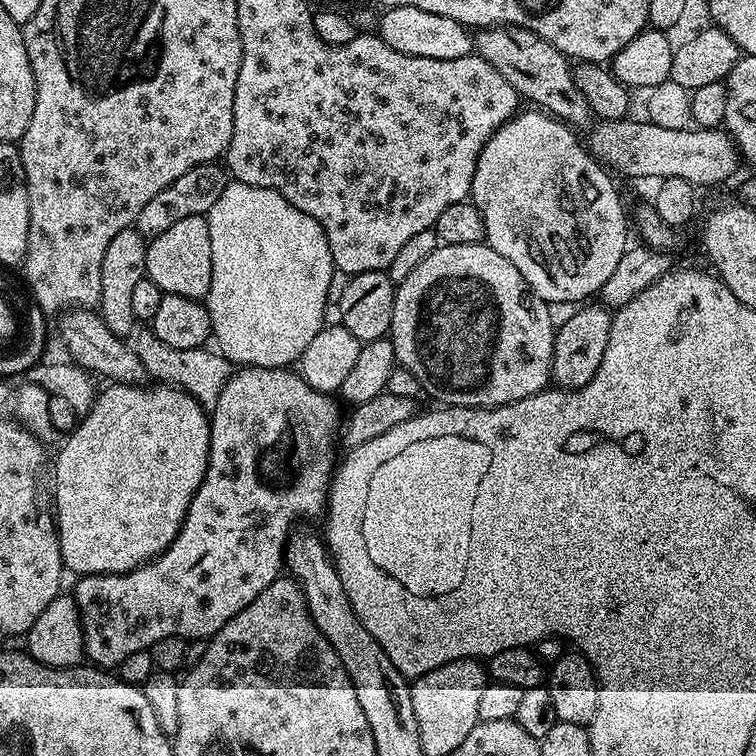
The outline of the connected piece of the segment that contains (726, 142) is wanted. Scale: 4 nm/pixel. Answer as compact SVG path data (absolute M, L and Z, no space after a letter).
M632 119L600 120L593 123L587 133L588 151L613 173L621 172L636 180L648 180L651 176L656 176L657 181L682 178L693 186L701 186L720 184L730 179L736 167L742 164L742 157L727 131L697 127L667 128L651 122L639 124Z

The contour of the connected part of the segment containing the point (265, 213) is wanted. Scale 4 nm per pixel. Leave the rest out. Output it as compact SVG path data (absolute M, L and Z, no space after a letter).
M232 180L222 190L218 202L210 206L207 214L210 226L211 290L206 307L211 318L212 340L230 366L216 352L197 350L183 352L166 346L151 330L135 333L134 347L145 373L164 386L175 386L192 396L199 404L215 404L222 386L232 375L234 366L255 368L281 368L293 365L314 335L324 327L328 310L327 291L333 271L330 246L326 234L310 214L302 214L278 190L246 186Z

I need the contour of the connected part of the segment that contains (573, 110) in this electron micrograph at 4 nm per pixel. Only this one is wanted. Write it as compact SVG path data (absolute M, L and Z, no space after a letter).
M493 26L475 33L474 48L483 60L490 62L490 66L494 66L494 70L506 78L506 82L510 82L510 86L514 86L525 101L533 100L536 103L533 105L547 110L576 130L587 129L593 123L592 108L586 98L582 98L582 90L578 90L569 57L550 46L546 38L525 28Z

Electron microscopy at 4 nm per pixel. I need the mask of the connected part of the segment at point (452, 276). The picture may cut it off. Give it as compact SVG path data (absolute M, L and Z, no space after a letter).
M487 243L440 244L434 250L434 254L430 254L430 258L425 258L420 265L414 266L414 270L410 270L410 274L406 274L404 281L396 285L390 339L394 346L397 365L410 370L410 374L414 374L414 378L418 378L425 389L433 388L433 398L440 400L436 402L454 408L497 408L513 404L522 398L530 398L549 387L552 378L552 351L557 330L557 325L552 324L551 311L553 312L553 309L548 301L533 294L532 289L522 278L522 274L518 274L518 266L514 266L514 262L502 258L502 254L489 248Z

